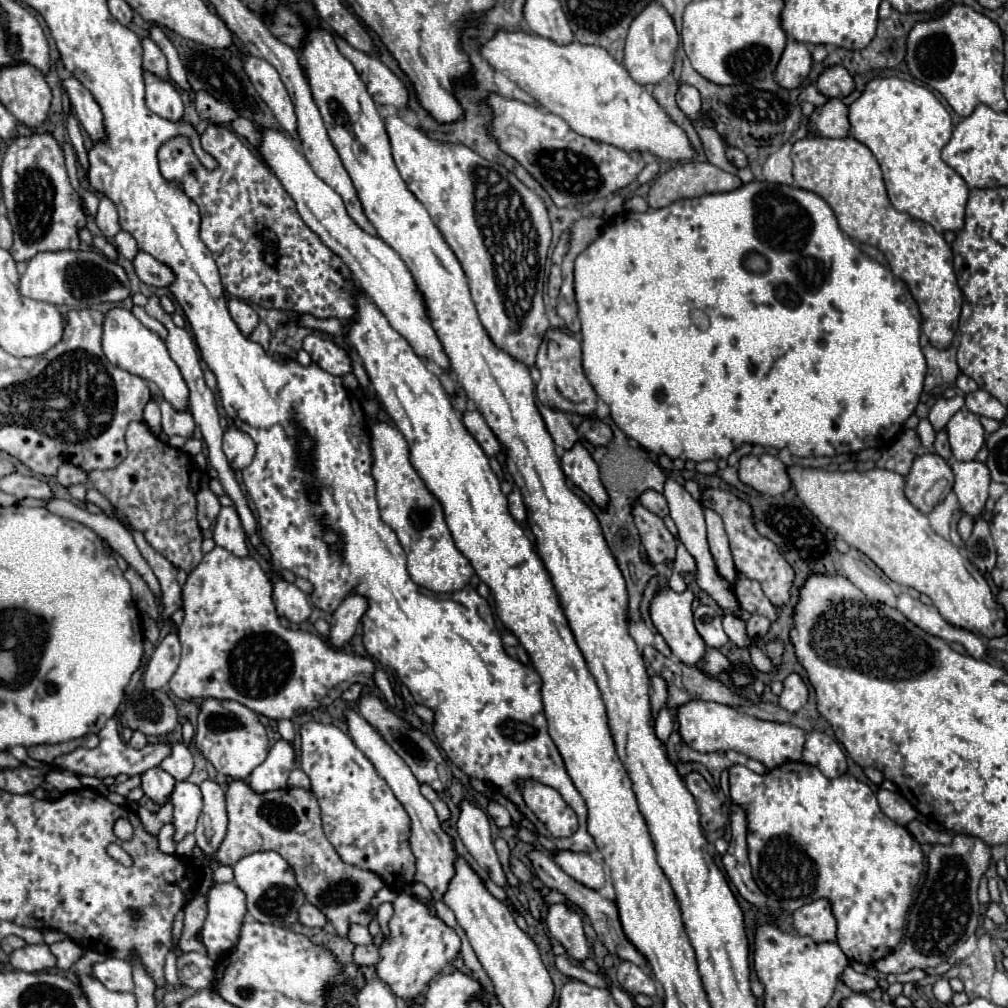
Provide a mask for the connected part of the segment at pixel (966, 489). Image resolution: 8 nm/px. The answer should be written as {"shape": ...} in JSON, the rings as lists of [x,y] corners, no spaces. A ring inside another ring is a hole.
{"shape":[[[953,462],[951,470],[955,474],[955,486],[953,492],[959,498],[961,508],[977,520],[985,508],[985,502],[989,498],[989,470],[981,462]]]}

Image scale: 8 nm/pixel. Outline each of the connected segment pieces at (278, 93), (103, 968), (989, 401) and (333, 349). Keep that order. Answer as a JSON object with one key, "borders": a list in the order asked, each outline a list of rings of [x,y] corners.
{"borders":[[[[251,54],[245,56],[243,60],[243,68],[247,72],[247,76],[251,78],[255,90],[259,92],[259,96],[267,102],[267,106],[273,110],[275,118],[279,120],[279,124],[297,140],[297,118],[295,118],[295,110],[293,104],[289,100],[289,94],[277,74],[277,70],[263,58],[255,58]]],[[[105,958],[91,968],[91,976],[99,980],[107,990],[113,992],[131,992],[133,978],[131,978],[131,964],[121,958]]],[[[977,390],[977,392],[967,394],[965,406],[967,406],[967,410],[971,410],[977,416],[987,416],[987,418],[993,418],[999,422],[1007,414],[1007,408],[999,400],[995,400],[991,394],[987,394],[985,390]]],[[[309,334],[305,340],[303,340],[303,350],[309,352],[311,360],[327,370],[329,374],[335,374],[335,376],[345,376],[351,372],[351,362],[349,362],[349,356],[343,348],[339,348],[337,344],[333,342],[327,342],[327,340],[321,340],[317,334]]]]}

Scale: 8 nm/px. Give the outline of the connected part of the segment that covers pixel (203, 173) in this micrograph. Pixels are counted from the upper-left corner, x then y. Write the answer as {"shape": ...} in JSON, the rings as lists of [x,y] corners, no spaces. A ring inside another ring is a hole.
{"shape":[[[179,136],[169,142],[165,142],[159,150],[159,166],[161,174],[171,180],[179,182],[185,190],[185,194],[199,206],[201,210],[201,240],[211,250],[215,264],[221,274],[223,288],[239,298],[253,302],[263,308],[277,308],[285,312],[297,312],[297,314],[311,314],[315,318],[339,318],[347,320],[355,314],[353,308],[353,292],[357,290],[357,284],[351,276],[351,270],[337,260],[337,256],[321,242],[321,238],[305,226],[301,220],[293,198],[285,192],[277,176],[269,170],[269,166],[261,160],[257,152],[251,152],[251,148],[241,140],[237,142],[237,154],[229,152],[225,156],[225,166],[217,166],[215,170],[205,170],[197,156],[193,154],[187,138]],[[271,228],[279,238],[279,260],[277,266],[271,268],[263,262],[263,242],[259,240],[259,230]]]}

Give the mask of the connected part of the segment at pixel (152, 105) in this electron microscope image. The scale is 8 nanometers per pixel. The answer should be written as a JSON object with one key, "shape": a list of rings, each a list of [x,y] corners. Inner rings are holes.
{"shape":[[[145,72],[145,100],[151,112],[155,112],[157,116],[171,120],[171,122],[181,122],[183,120],[183,100],[181,94],[177,92],[177,88],[173,84],[159,80],[153,74]]]}

